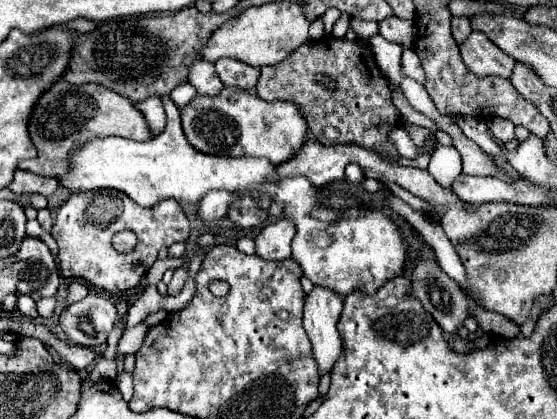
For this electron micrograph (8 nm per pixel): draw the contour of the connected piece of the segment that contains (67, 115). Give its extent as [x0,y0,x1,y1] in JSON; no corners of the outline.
[18,80,150,176]

